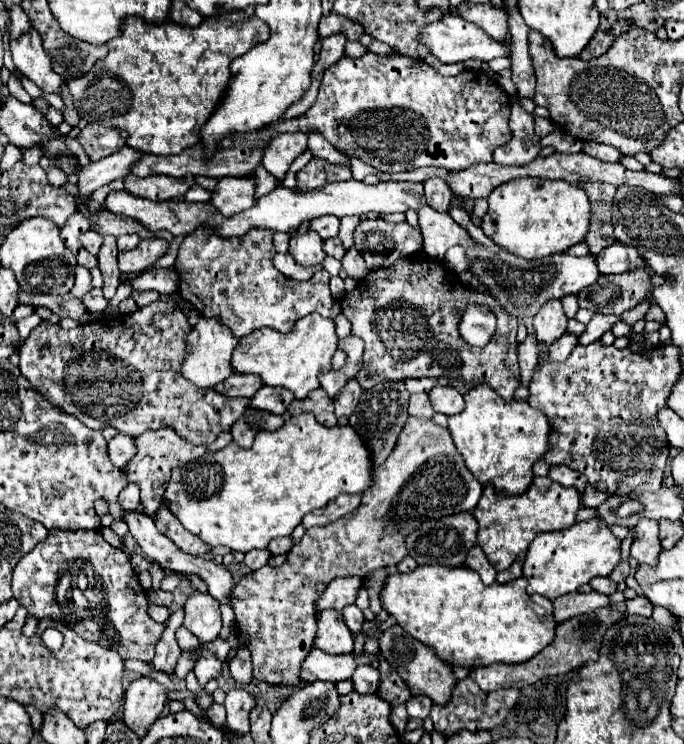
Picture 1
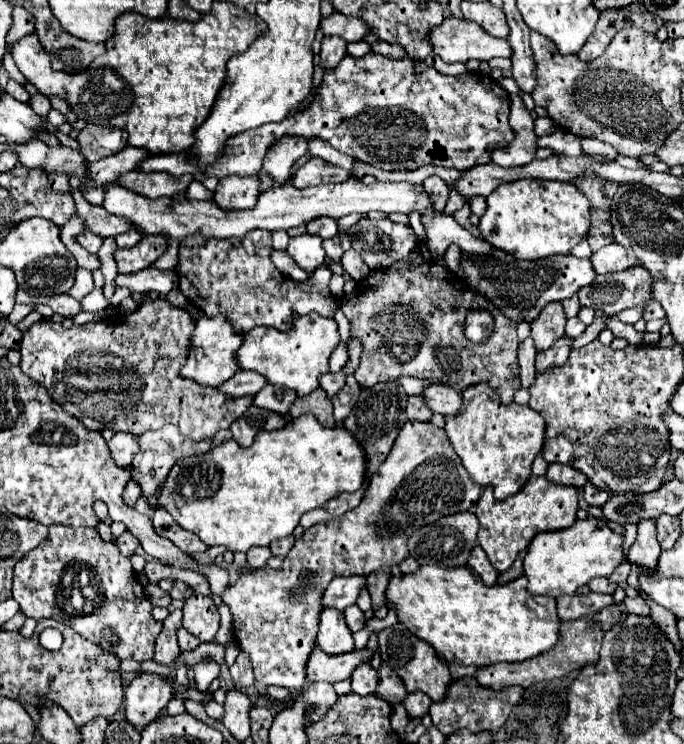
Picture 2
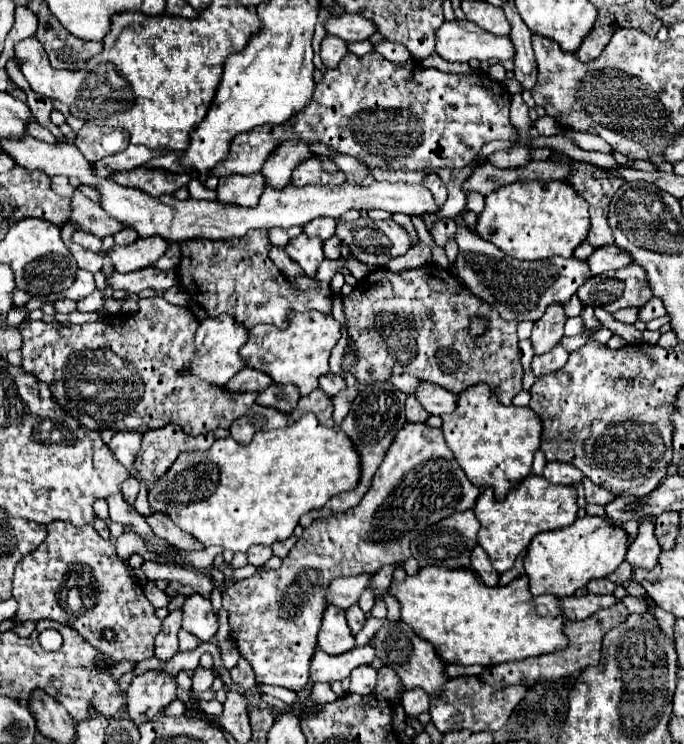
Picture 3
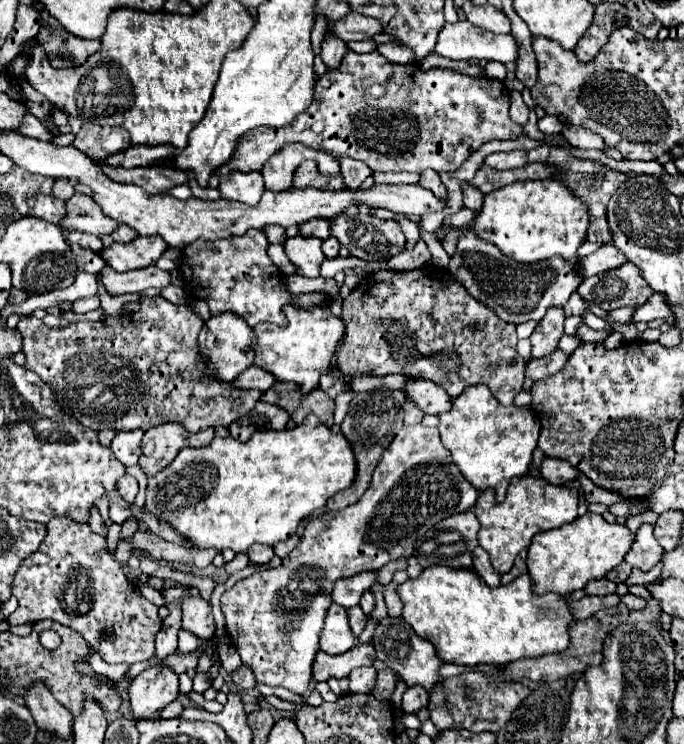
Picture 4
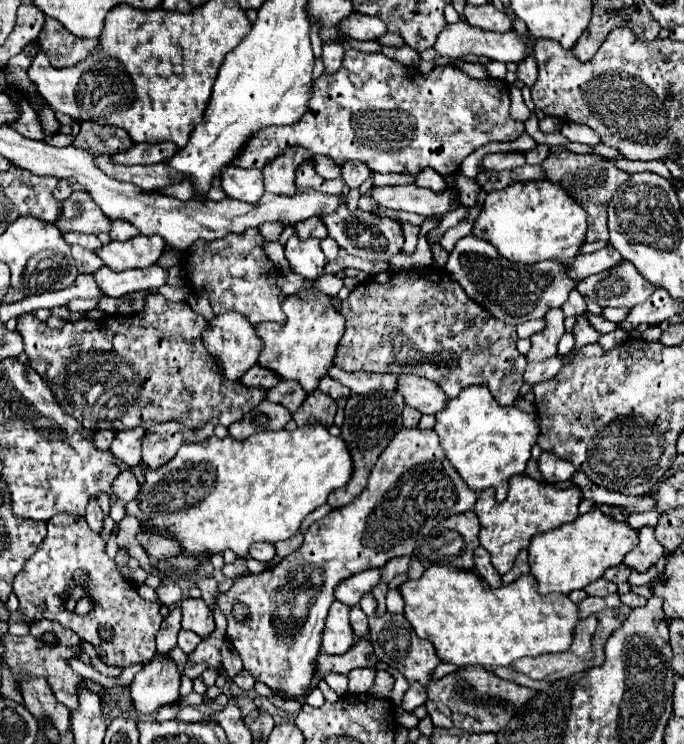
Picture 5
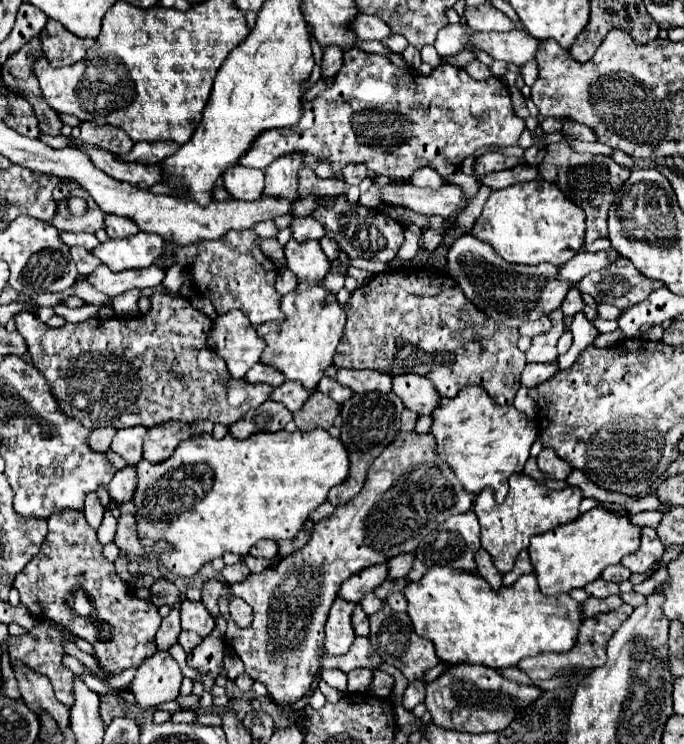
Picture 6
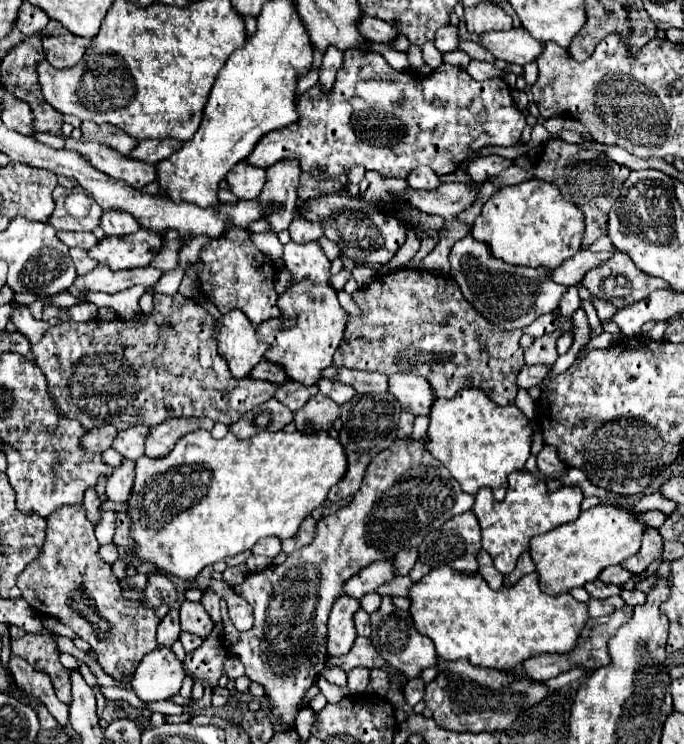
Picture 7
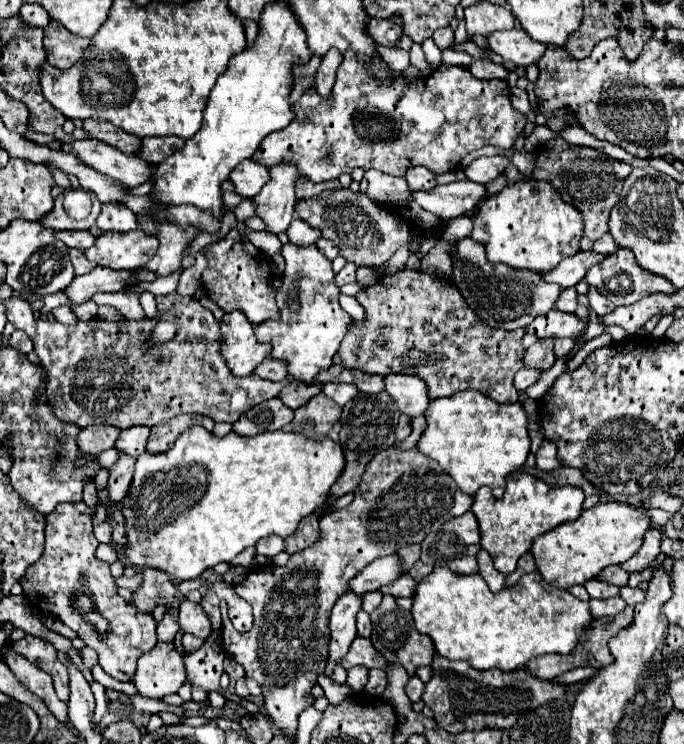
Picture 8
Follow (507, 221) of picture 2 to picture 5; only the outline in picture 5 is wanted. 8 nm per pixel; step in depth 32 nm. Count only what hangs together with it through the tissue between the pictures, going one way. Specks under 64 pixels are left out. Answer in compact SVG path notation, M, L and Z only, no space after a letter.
M538 180L518 182L490 192L474 222L472 234L494 244L502 256L514 262L536 264L542 260L562 260L570 264L586 242L586 228L584 208L560 184Z

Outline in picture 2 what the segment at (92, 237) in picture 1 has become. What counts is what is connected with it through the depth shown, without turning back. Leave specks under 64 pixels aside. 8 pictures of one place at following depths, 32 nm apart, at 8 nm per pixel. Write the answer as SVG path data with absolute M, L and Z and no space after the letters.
M90 230L82 232L82 234L78 236L78 242L80 242L88 252L92 252L92 254L96 254L96 252L100 250L100 246L102 246L102 238L96 236L96 234L90 232Z

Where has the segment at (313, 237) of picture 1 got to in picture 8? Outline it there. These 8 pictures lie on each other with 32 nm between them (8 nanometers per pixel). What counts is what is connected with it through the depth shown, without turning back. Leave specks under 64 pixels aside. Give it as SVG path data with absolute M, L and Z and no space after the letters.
M288 242L282 248L282 256L286 260L286 278L280 292L276 292L280 316L276 320L258 324L256 338L272 346L270 358L284 360L290 376L312 384L322 368L332 366L332 358L338 352L344 334L348 332L350 314L346 314L338 304L340 288L334 284L332 262L318 250L316 244L296 246Z

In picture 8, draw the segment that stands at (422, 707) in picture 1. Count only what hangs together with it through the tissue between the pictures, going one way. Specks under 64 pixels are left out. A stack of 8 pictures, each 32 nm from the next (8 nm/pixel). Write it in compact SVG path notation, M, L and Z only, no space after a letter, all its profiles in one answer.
M412 676L406 684L406 696L412 704L416 704L420 698L422 698L422 692L424 692L424 682L418 678L418 676Z

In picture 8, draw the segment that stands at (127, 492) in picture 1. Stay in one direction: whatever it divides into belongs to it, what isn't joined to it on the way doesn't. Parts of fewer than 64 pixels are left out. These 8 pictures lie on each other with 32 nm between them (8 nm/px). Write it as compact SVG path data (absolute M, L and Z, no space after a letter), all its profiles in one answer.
M120 454L120 460L112 466L110 478L108 478L108 498L110 500L114 500L114 502L124 500L124 496L132 484L134 464L136 464L134 458Z

